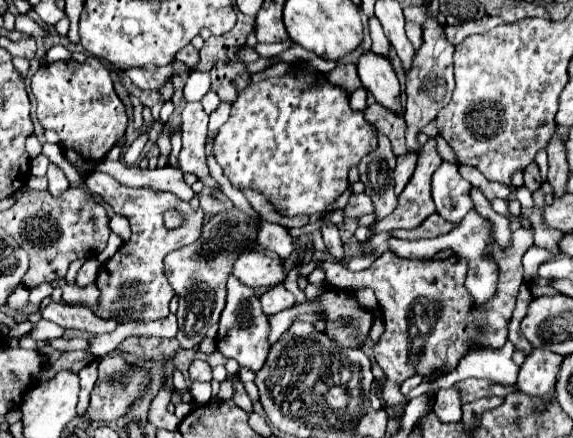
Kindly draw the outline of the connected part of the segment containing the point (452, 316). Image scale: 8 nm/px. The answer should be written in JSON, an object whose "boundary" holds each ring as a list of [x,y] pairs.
{"boundary":[[[519,228],[511,234],[511,244],[500,247],[495,243],[491,248],[493,260],[497,260],[499,268],[499,282],[497,282],[497,296],[485,304],[485,308],[473,308],[473,298],[465,292],[465,276],[467,276],[467,264],[461,260],[461,256],[449,256],[449,260],[405,260],[399,256],[393,256],[393,252],[381,254],[369,268],[361,272],[351,272],[339,262],[321,262],[319,268],[325,270],[327,280],[333,288],[339,290],[359,290],[359,288],[373,288],[377,296],[377,304],[383,312],[385,332],[373,346],[373,356],[381,370],[385,372],[385,380],[381,384],[381,396],[383,396],[383,408],[387,410],[389,418],[401,418],[399,414],[399,386],[409,376],[421,374],[429,376],[433,368],[445,368],[445,374],[451,372],[457,366],[457,360],[465,354],[465,348],[469,344],[485,344],[487,348],[501,348],[507,342],[507,324],[511,320],[511,312],[515,308],[519,286],[523,284],[523,266],[521,258],[525,250],[533,246],[533,230]]]}

